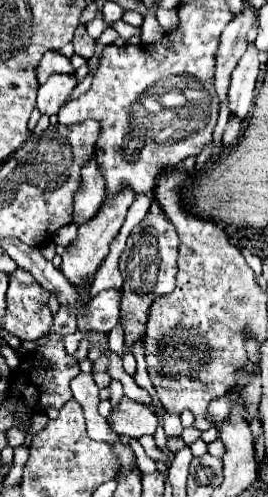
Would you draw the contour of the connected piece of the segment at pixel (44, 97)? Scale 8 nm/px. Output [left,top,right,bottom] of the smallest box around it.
[37,75,77,115]

